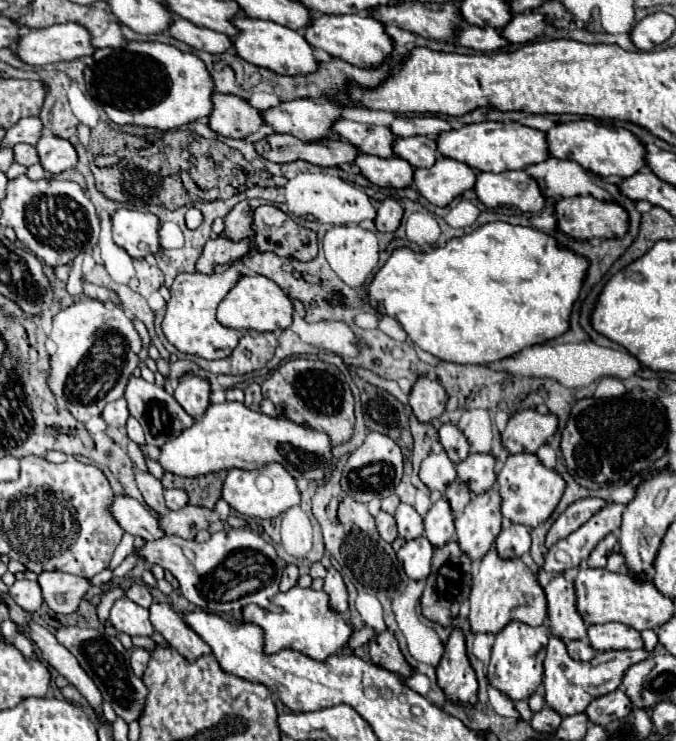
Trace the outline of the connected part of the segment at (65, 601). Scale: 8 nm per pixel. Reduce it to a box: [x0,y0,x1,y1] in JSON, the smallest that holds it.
[38,572,90,614]

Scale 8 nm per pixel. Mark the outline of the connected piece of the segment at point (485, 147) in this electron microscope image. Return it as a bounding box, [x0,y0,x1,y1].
[436,122,548,174]

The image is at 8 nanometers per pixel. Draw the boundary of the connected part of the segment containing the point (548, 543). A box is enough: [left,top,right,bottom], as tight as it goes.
[544,498,606,549]

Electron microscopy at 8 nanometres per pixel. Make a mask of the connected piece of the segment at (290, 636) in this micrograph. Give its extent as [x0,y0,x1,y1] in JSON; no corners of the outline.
[240,586,352,660]

